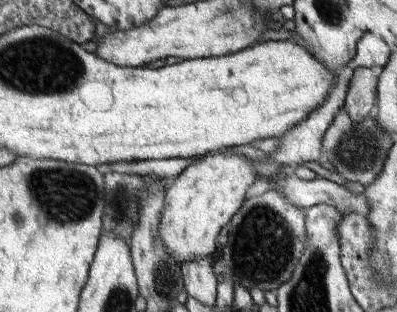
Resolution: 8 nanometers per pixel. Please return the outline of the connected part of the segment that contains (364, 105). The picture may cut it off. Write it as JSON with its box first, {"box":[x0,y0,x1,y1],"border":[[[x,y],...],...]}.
{"box":[344,67,379,123],"border":[[[358,67],[353,71],[345,94],[344,108],[357,123],[375,111],[379,78],[368,67]]]}

